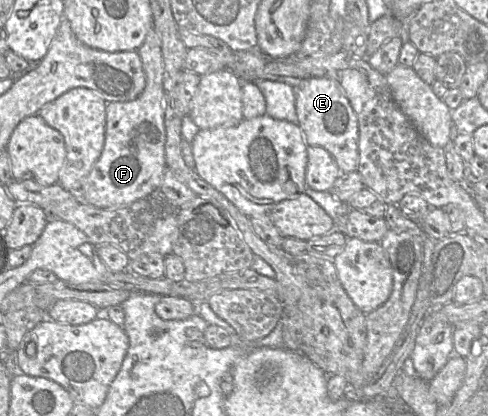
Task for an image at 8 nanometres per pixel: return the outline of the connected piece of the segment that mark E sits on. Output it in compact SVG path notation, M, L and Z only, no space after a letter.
M311 76L295 87L295 110L298 126L308 146L326 149L341 173L358 170L358 120L339 83L331 78Z

